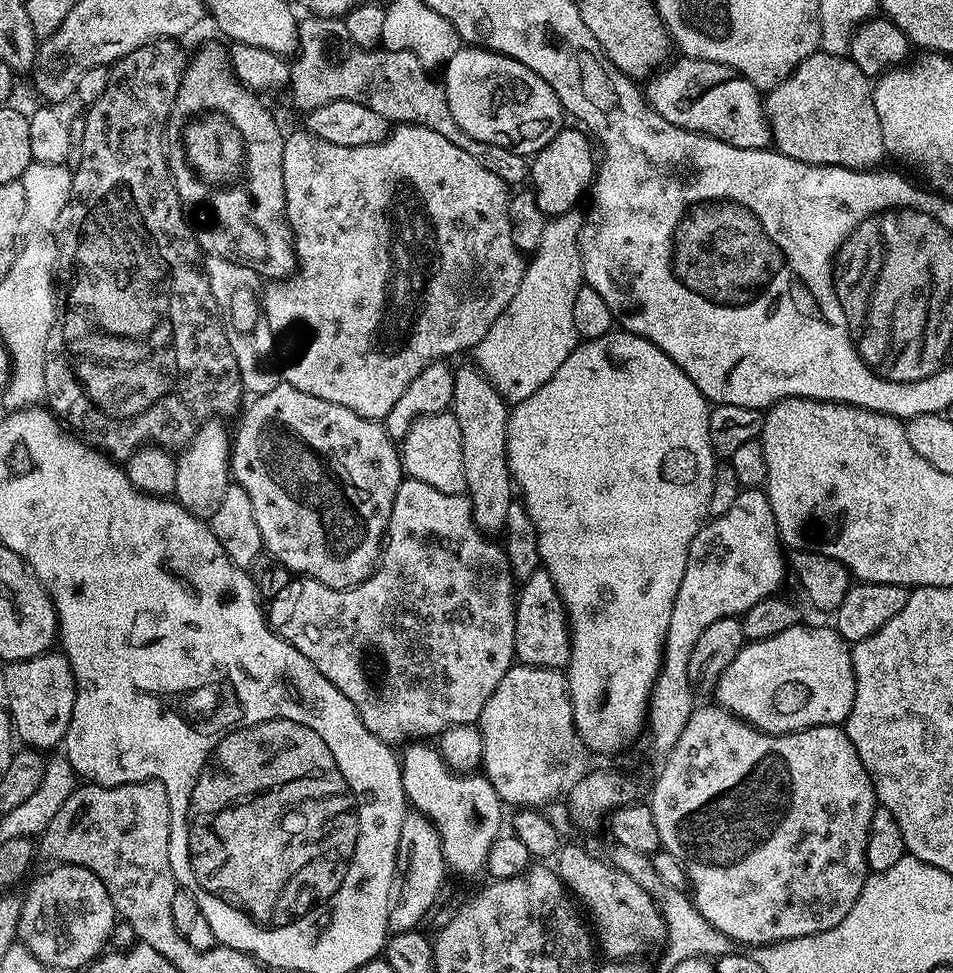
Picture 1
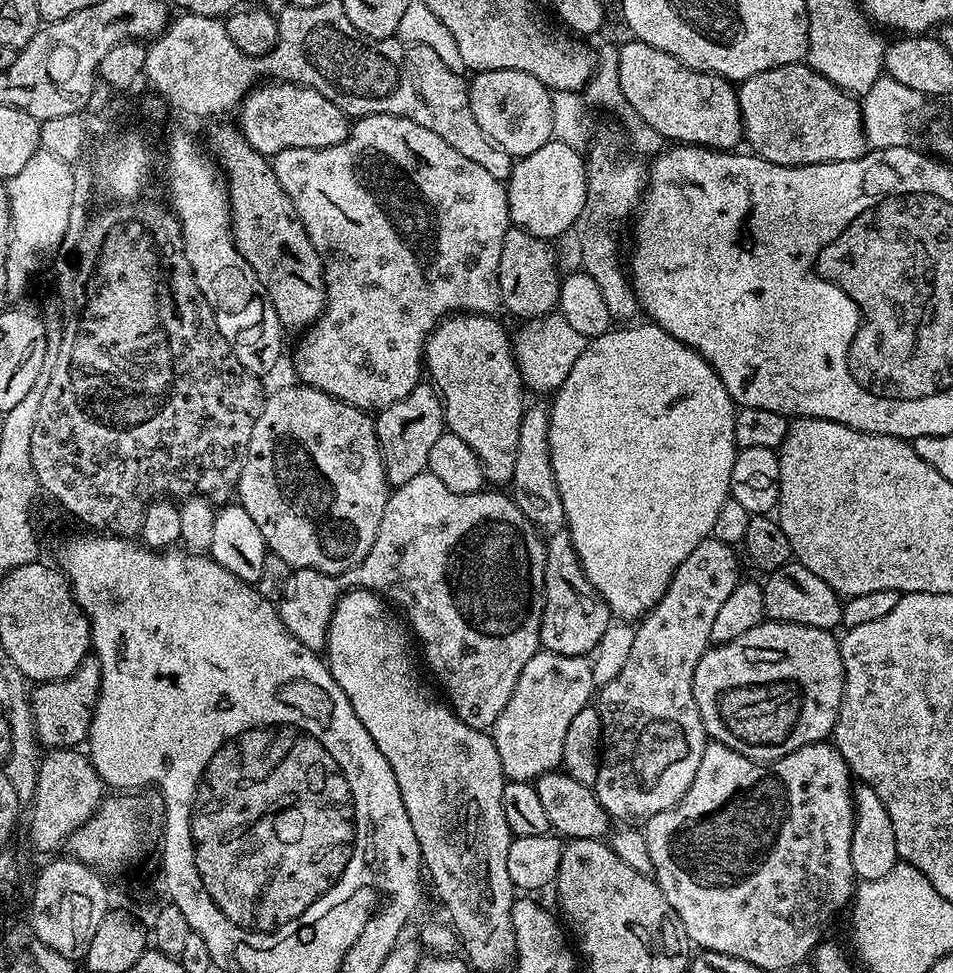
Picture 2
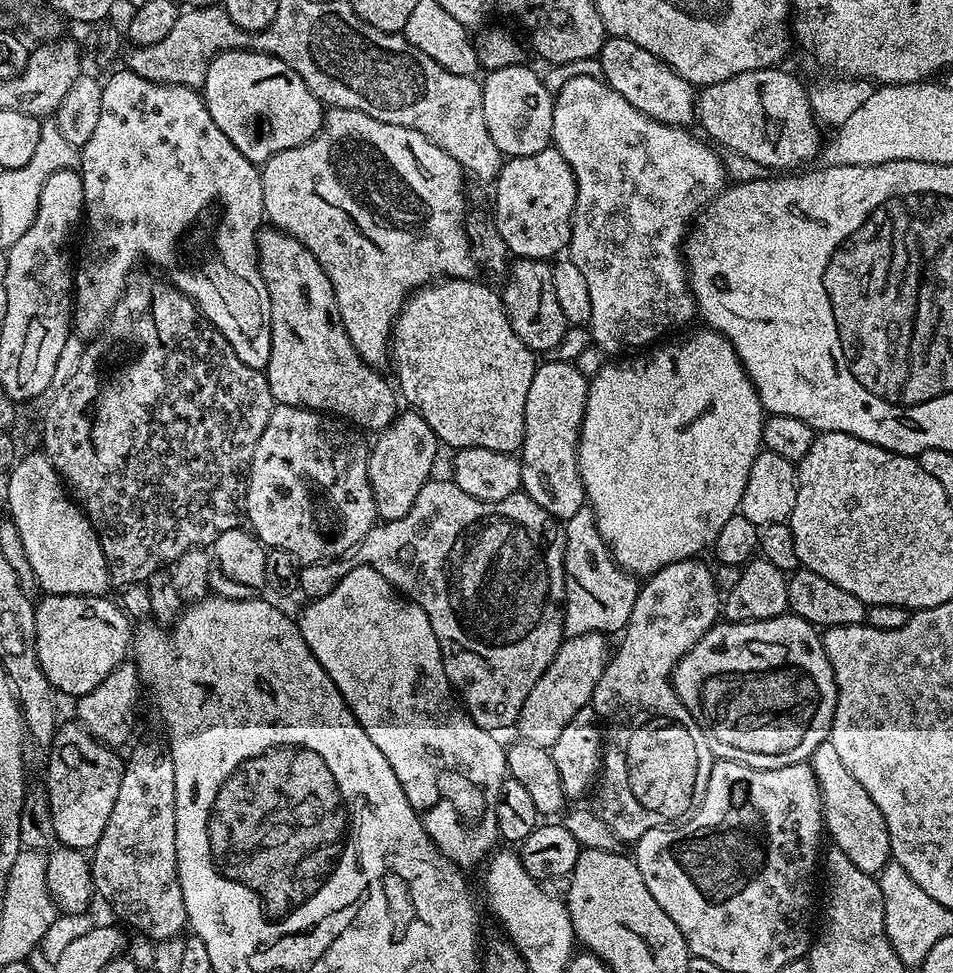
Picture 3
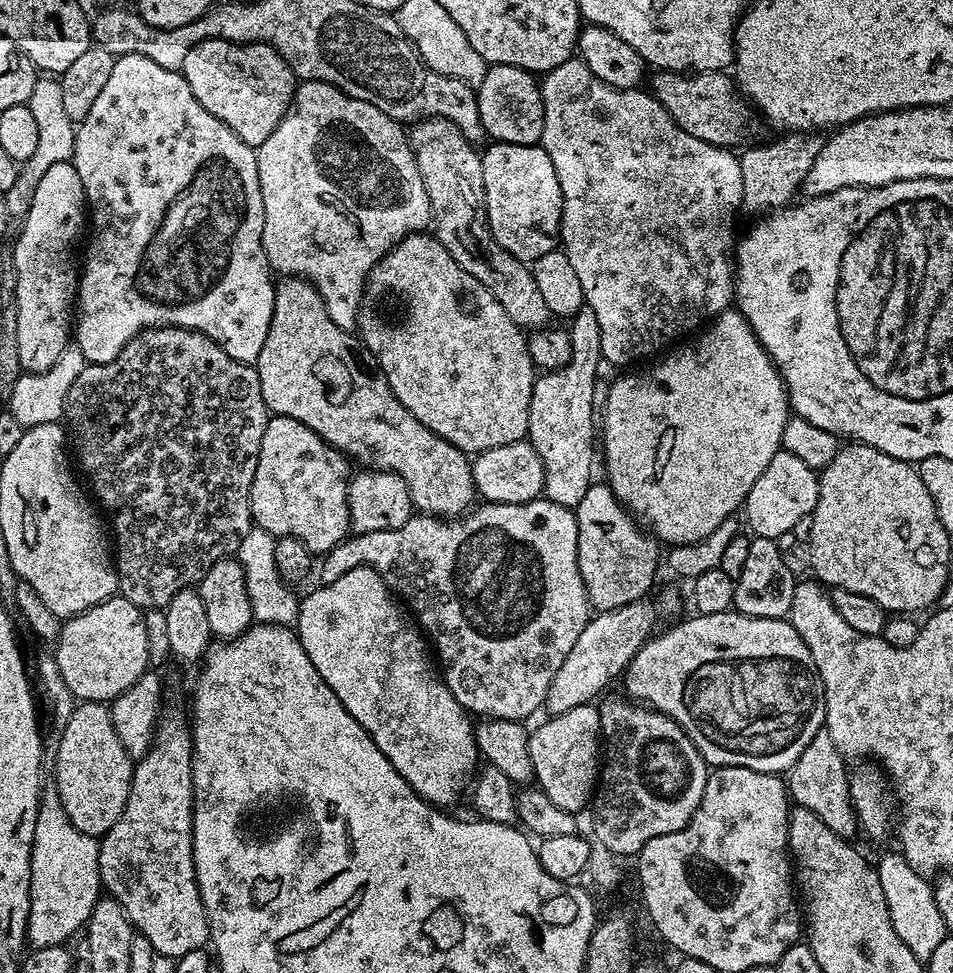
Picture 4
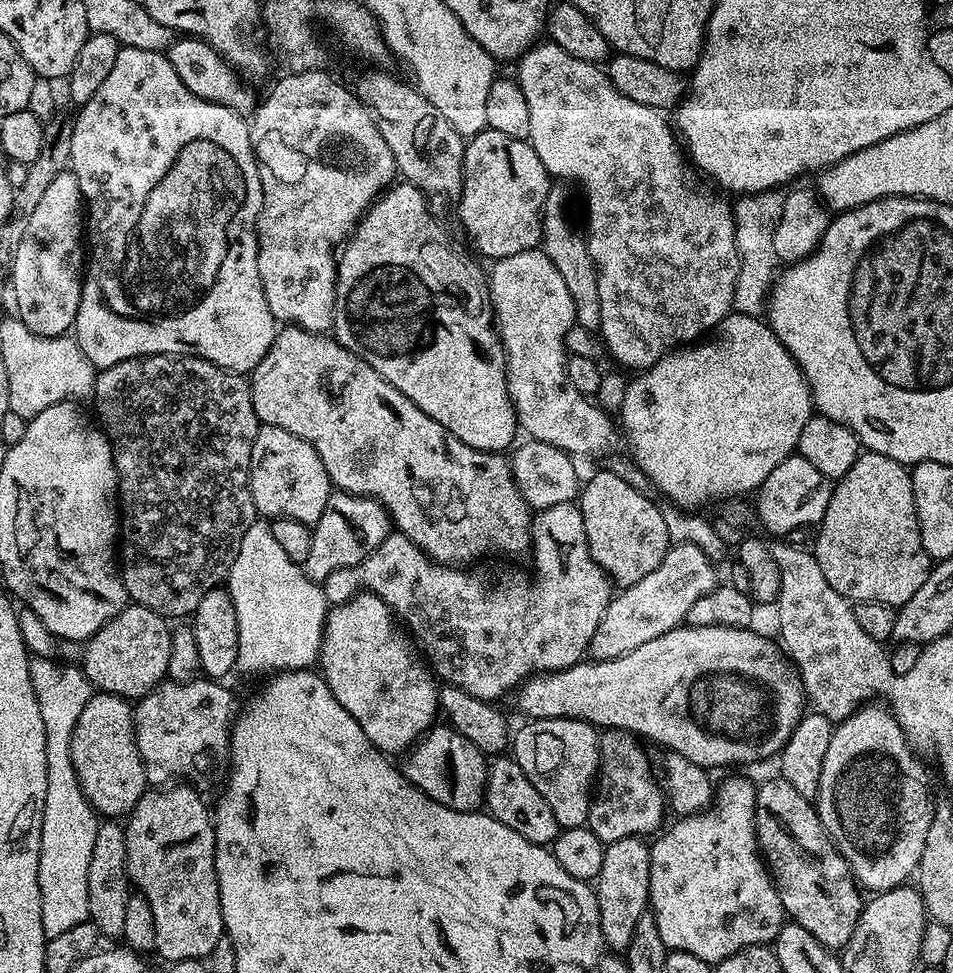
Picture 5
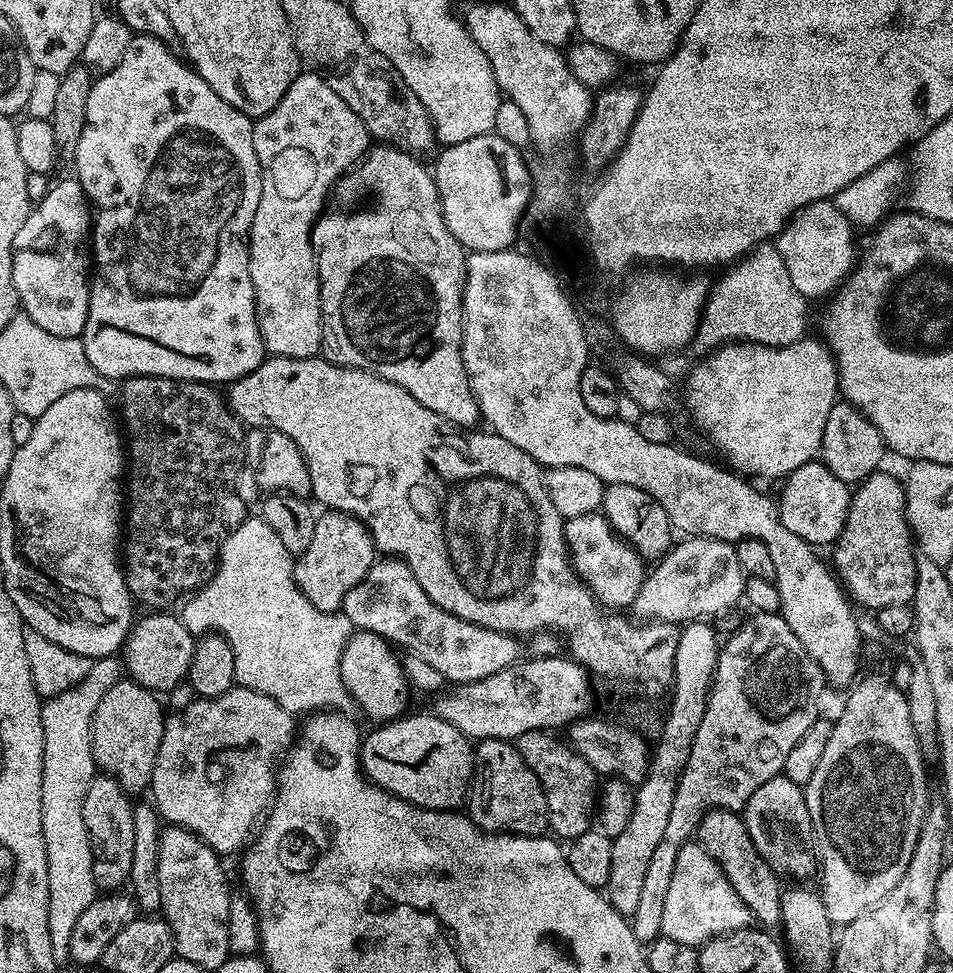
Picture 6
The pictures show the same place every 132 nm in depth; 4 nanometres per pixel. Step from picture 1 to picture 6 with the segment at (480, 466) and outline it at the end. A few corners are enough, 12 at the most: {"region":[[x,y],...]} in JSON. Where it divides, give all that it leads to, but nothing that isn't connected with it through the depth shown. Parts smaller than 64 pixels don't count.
{"region":[[369,147],[312,228],[327,359],[481,423],[466,250]]}

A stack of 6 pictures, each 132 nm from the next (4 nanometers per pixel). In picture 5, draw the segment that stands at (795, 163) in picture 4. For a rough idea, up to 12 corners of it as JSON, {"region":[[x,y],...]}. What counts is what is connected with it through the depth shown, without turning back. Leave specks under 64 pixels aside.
{"region":[[780,190],[734,206],[740,265],[733,309],[760,316],[778,275]]}

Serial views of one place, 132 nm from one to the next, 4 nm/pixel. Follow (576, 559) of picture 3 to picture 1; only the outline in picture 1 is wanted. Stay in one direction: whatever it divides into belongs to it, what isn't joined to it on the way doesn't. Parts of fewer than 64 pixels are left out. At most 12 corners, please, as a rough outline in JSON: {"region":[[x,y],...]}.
{"region":[[543,570],[516,593],[516,660],[567,669],[572,631]]}

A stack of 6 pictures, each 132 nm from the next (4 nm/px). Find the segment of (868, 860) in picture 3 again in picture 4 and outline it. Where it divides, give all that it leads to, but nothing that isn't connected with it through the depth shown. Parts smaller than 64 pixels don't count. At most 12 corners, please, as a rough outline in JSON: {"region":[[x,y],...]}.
{"region":[[826,730],[786,773],[788,795],[834,830],[858,832],[846,757]]}

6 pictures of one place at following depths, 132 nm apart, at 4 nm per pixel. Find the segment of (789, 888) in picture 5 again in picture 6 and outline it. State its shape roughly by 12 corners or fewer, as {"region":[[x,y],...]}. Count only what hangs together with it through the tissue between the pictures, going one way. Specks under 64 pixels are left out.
{"region":[[783,774],[758,786],[742,819],[781,877],[818,872],[810,810]]}

